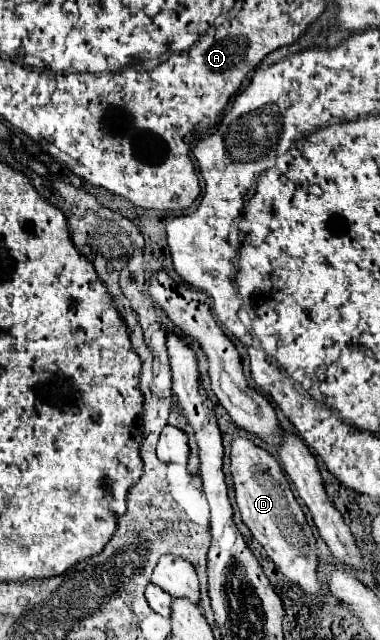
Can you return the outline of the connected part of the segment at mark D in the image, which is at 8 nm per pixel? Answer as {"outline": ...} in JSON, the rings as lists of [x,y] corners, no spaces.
{"outline":[[[236,438],[230,444],[230,474],[236,490],[236,504],[242,514],[242,522],[248,526],[252,536],[264,546],[268,558],[280,568],[280,572],[304,588],[306,594],[318,596],[320,582],[316,576],[318,550],[316,538],[306,522],[302,508],[298,506],[290,482],[282,472],[278,460],[258,448],[248,438]]]}

